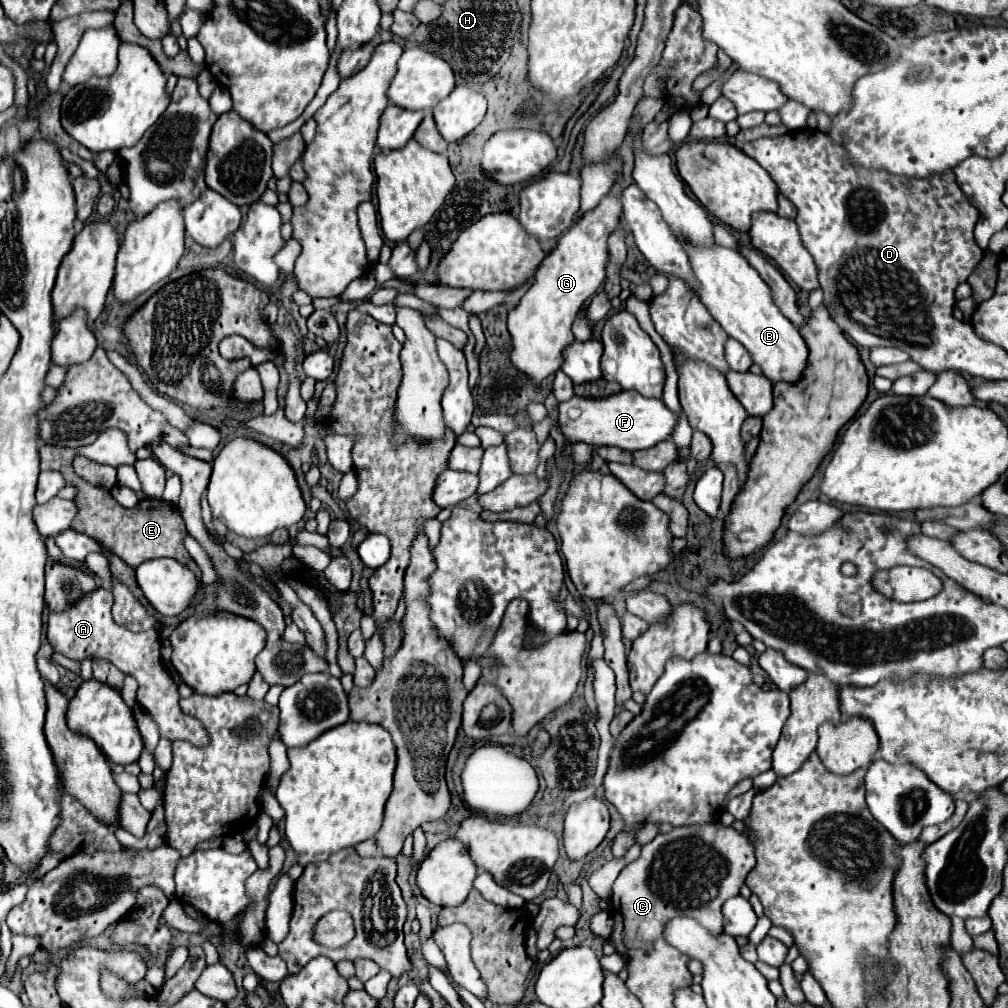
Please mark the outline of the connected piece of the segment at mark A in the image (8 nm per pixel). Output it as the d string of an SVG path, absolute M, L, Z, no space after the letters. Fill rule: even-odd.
M96 589L96 593L90 593L88 597L82 597L72 609L64 613L50 613L48 617L48 641L54 647L54 651L74 659L104 659L112 665L116 665L122 673L132 675L138 681L136 701L138 705L156 721L158 733L162 739L168 741L188 741L196 747L208 747L210 735L204 729L204 725L190 715L184 715L178 707L178 687L174 685L172 677L166 673L162 659L160 659L160 633L156 629L144 631L144 633L132 633L112 619L112 593L106 589Z

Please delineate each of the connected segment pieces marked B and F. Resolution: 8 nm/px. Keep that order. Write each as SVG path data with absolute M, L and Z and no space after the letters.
M680 239L688 257L692 261L692 269L700 283L700 301L708 307L710 315L722 325L722 329L740 341L752 361L762 369L762 373L772 381L798 383L806 369L808 361L808 345L800 335L798 327L792 325L780 309L776 309L768 285L760 279L754 267L736 251L714 245L712 249L692 249L684 239Z
M620 391L610 397L602 399L590 399L590 397L578 397L564 401L558 405L558 427L560 433L570 443L584 441L594 447L620 447L624 451L638 451L654 447L658 441L670 439L672 429L676 427L678 415L668 411L668 407L662 403L662 399L644 397L636 391Z

